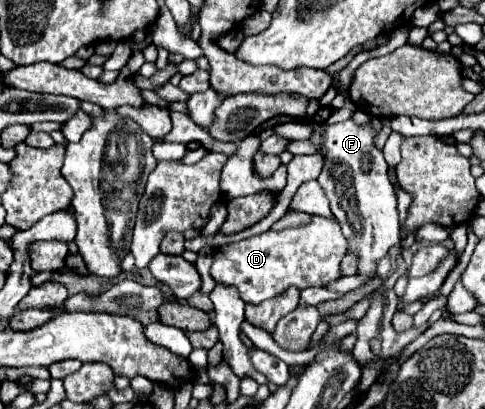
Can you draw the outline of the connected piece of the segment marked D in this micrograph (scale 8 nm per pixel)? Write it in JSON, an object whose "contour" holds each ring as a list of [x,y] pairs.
{"contour":[[[314,216],[314,220],[304,228],[290,228],[280,232],[268,230],[260,236],[216,248],[210,274],[216,282],[236,286],[244,302],[260,304],[286,290],[288,286],[304,290],[308,286],[324,286],[330,280],[340,278],[340,262],[346,250],[348,244],[342,236],[340,224]]]}

